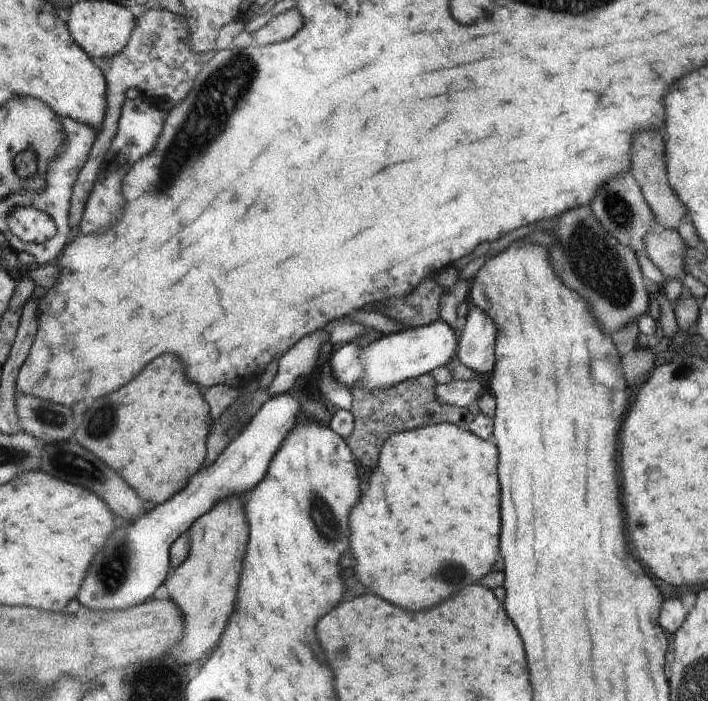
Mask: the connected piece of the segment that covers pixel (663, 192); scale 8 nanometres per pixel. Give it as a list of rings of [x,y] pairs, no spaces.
[[[640,131],[636,135],[632,147],[631,174],[641,186],[641,192],[643,192],[646,203],[654,214],[655,224],[668,230],[674,230],[679,224],[679,220],[685,216],[685,208],[677,200],[670,184],[667,184],[666,168],[663,166],[663,161],[664,140],[661,132],[655,134],[655,132]]]

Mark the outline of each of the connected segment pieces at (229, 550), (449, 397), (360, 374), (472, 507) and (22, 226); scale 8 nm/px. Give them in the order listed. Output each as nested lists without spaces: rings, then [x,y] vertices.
[[[245,495],[228,496],[192,524],[189,558],[179,568],[171,570],[166,579],[169,598],[179,606],[185,620],[185,636],[177,644],[174,654],[177,664],[186,668],[218,648],[231,614],[235,612],[250,534],[244,498]]]
[[[477,374],[474,380],[451,380],[449,383],[438,384],[436,393],[441,404],[467,407],[483,394],[483,386]]]
[[[439,319],[424,327],[384,335],[371,344],[362,347],[357,343],[347,343],[335,349],[328,362],[331,374],[343,386],[353,389],[379,391],[427,375],[431,370],[445,366],[449,361],[457,361],[458,342],[455,330]]]
[[[439,423],[429,425],[391,436],[382,448],[382,454],[379,466],[372,470],[370,476],[371,492],[363,496],[363,504],[355,508],[355,516],[351,516],[351,528],[355,532],[351,534],[351,550],[353,556],[357,556],[357,576],[359,580],[373,590],[375,594],[383,596],[385,600],[391,600],[393,604],[399,604],[401,608],[407,608],[411,612],[419,612],[431,606],[437,606],[441,600],[451,598],[453,594],[461,592],[465,586],[471,586],[485,578],[497,562],[499,556],[499,536],[501,536],[501,484],[499,484],[499,450],[495,444],[479,438],[474,432],[467,429],[459,428],[459,425],[453,423]]]
[[[19,207],[8,221],[12,231],[28,244],[40,245],[51,240],[58,231],[55,219],[34,208]]]

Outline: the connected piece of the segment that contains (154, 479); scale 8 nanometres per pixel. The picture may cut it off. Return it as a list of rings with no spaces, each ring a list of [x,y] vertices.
[[[175,354],[153,360],[131,384],[95,400],[83,414],[74,437],[102,461],[107,460],[151,506],[163,504],[187,488],[205,462],[205,438],[214,424],[209,402],[187,378],[185,366]]]

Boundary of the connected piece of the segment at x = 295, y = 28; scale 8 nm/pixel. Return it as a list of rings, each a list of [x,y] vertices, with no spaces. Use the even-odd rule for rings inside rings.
[[[296,6],[275,16],[269,24],[265,24],[252,35],[257,44],[267,46],[267,44],[290,40],[299,30],[303,29],[304,24],[305,18]]]

